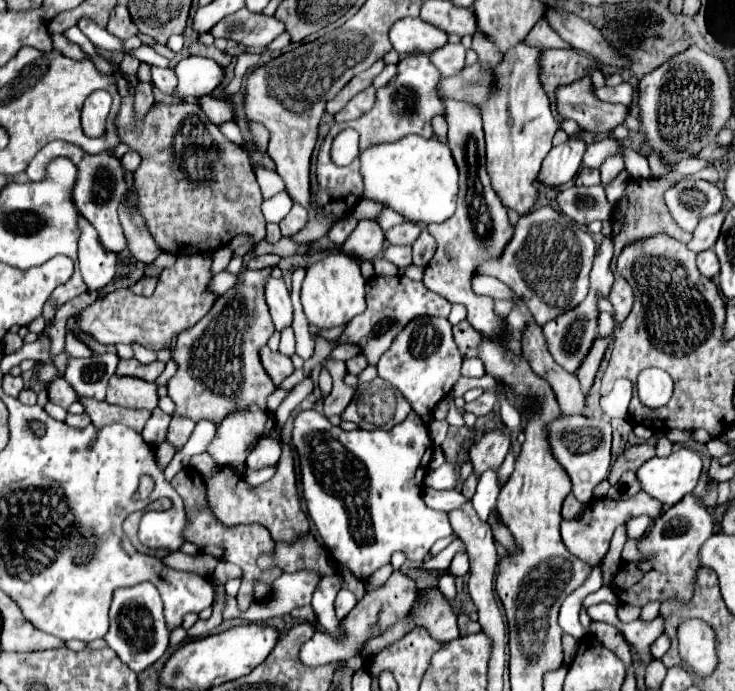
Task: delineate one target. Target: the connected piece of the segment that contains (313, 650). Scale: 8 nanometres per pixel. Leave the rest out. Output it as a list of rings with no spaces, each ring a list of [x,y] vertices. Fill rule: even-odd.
[[[394,570],[384,586],[374,588],[368,594],[364,594],[364,598],[354,606],[354,610],[346,618],[340,620],[342,628],[344,628],[342,640],[330,636],[328,632],[314,632],[314,636],[302,644],[300,660],[308,666],[320,666],[320,664],[328,664],[334,660],[348,660],[352,656],[362,656],[368,640],[380,636],[396,622],[408,618],[410,612],[414,610],[414,606],[418,604],[418,600],[420,600],[420,590],[416,586],[416,580],[402,574],[400,570]]]

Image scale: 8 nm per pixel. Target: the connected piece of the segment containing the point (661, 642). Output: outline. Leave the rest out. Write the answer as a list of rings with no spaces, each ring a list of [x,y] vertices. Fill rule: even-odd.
[[[662,634],[658,640],[654,640],[652,642],[652,646],[650,646],[650,652],[652,652],[652,656],[654,658],[662,658],[664,654],[666,654],[666,650],[668,650],[668,636],[666,634]]]

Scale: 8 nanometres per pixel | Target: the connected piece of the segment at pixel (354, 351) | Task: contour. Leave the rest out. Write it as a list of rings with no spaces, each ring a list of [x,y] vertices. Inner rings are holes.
[[[340,344],[340,346],[336,346],[336,348],[332,350],[330,356],[334,356],[334,358],[346,362],[346,360],[358,356],[358,354],[360,354],[360,348],[358,348],[358,346],[354,346],[354,344]]]

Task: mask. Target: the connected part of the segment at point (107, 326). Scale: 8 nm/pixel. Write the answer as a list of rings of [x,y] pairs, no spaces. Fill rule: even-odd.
[[[192,254],[192,256],[178,256],[176,264],[160,272],[160,282],[152,296],[138,296],[132,290],[118,290],[104,298],[98,298],[90,306],[82,308],[74,318],[74,324],[80,332],[88,334],[100,344],[132,344],[138,342],[148,350],[160,350],[170,346],[172,336],[180,330],[190,328],[208,312],[214,304],[214,296],[206,292],[210,282],[210,260]]]

